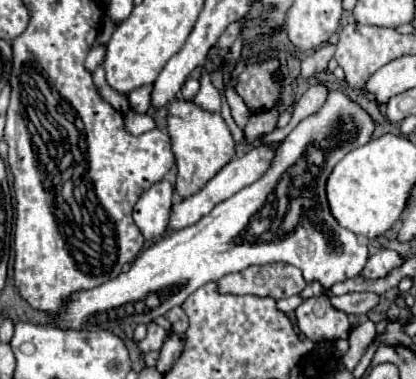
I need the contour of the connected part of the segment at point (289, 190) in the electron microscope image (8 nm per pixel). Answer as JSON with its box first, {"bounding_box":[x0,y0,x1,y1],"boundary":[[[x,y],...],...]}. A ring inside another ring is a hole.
{"bounding_box":[47,89,373,331],"boundary":[[[333,89],[329,91],[329,97],[321,111],[315,115],[303,119],[277,147],[277,157],[271,165],[271,169],[253,185],[241,189],[233,197],[221,201],[219,205],[213,207],[211,213],[201,217],[197,223],[173,231],[169,237],[159,239],[153,243],[149,249],[145,249],[131,269],[127,273],[119,273],[115,279],[105,281],[103,285],[97,285],[87,291],[77,291],[71,293],[69,299],[65,301],[65,309],[59,313],[53,313],[53,319],[47,323],[49,327],[57,329],[73,329],[73,331],[115,331],[117,327],[123,325],[137,325],[137,323],[149,323],[157,315],[165,315],[173,305],[181,305],[193,291],[203,287],[209,281],[217,281],[229,273],[243,271],[251,265],[265,265],[265,263],[289,263],[301,269],[303,279],[307,283],[319,281],[323,289],[331,289],[335,283],[359,277],[367,259],[367,243],[359,239],[355,233],[349,229],[343,229],[337,219],[329,211],[329,203],[325,197],[325,183],[327,177],[331,175],[333,167],[351,151],[357,149],[359,145],[365,145],[371,139],[373,133],[373,119],[367,111],[363,111],[357,103],[353,103],[343,91]],[[269,193],[275,193],[277,205],[269,203]],[[253,219],[265,219],[267,227],[261,231],[265,237],[253,237],[253,231],[249,231],[249,225]],[[147,295],[157,295],[159,297],[159,307],[149,309],[143,305]]]}

